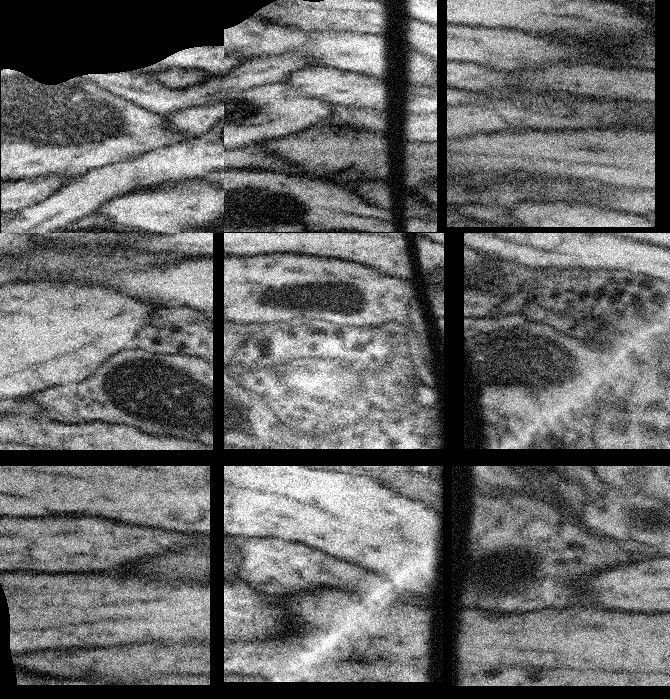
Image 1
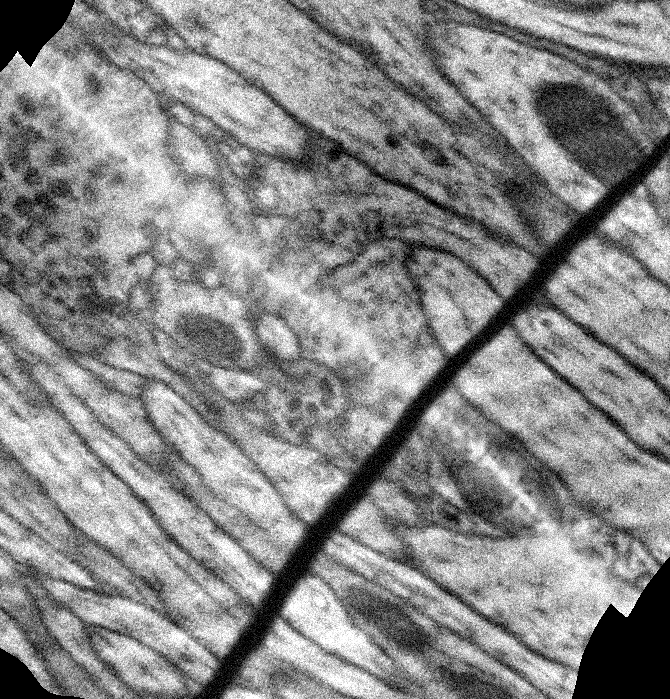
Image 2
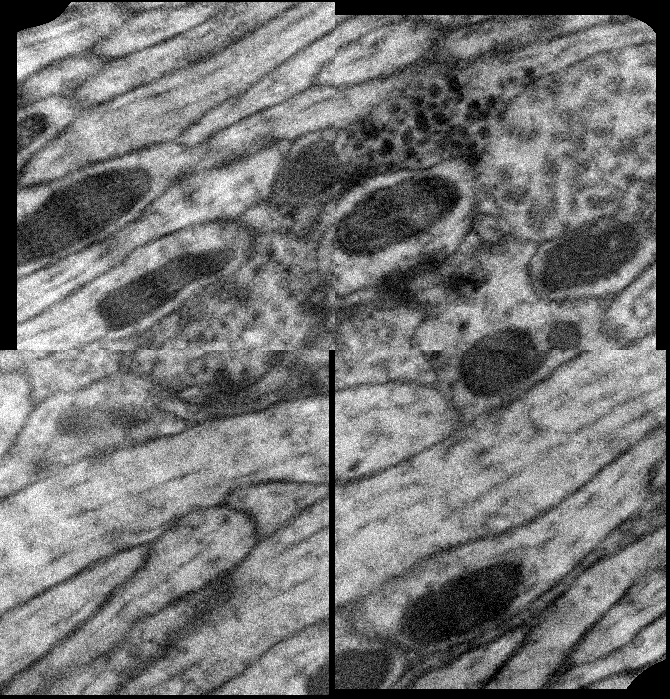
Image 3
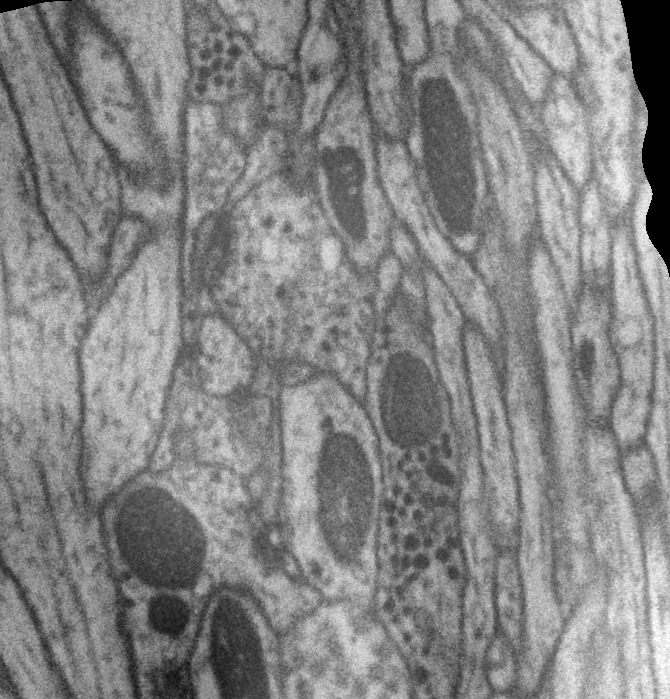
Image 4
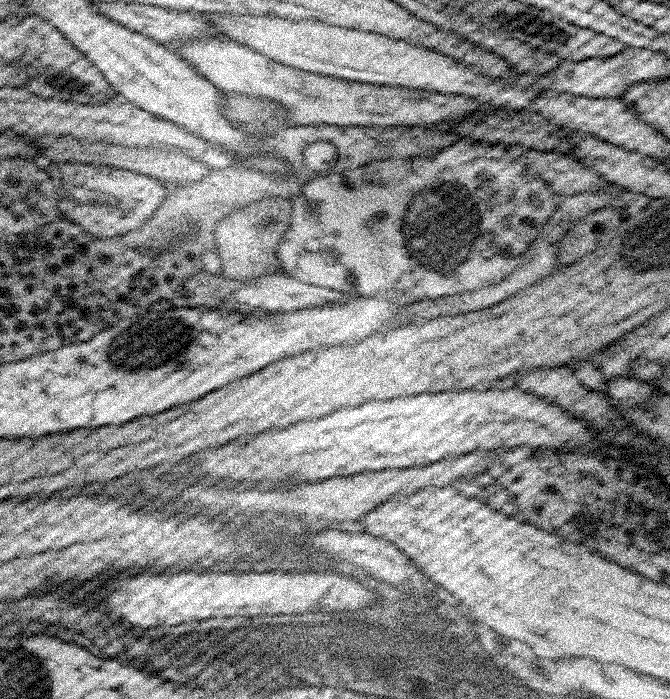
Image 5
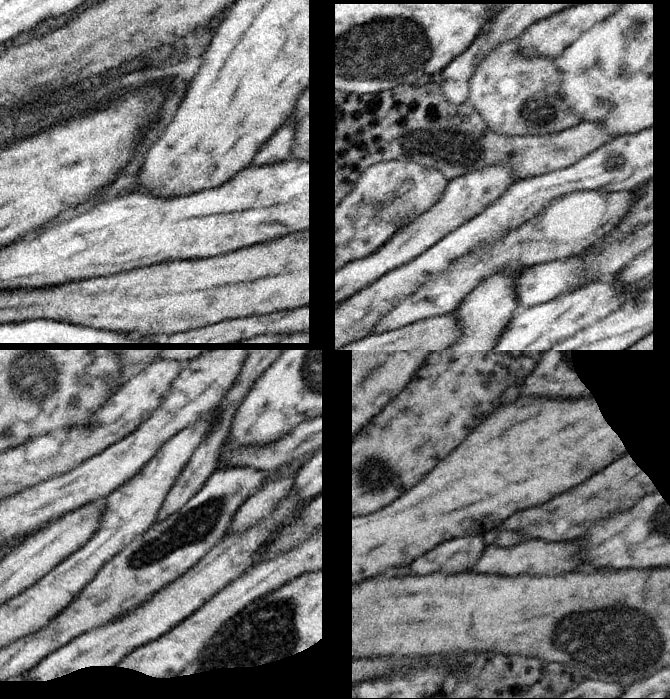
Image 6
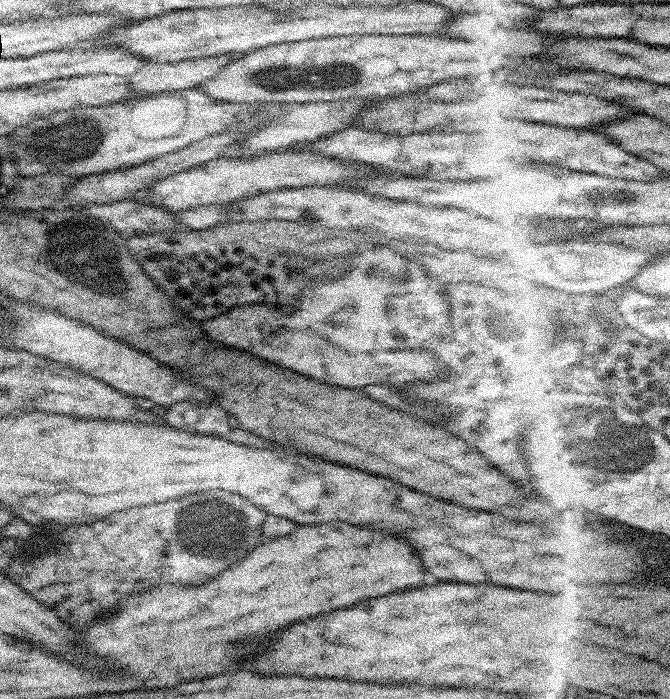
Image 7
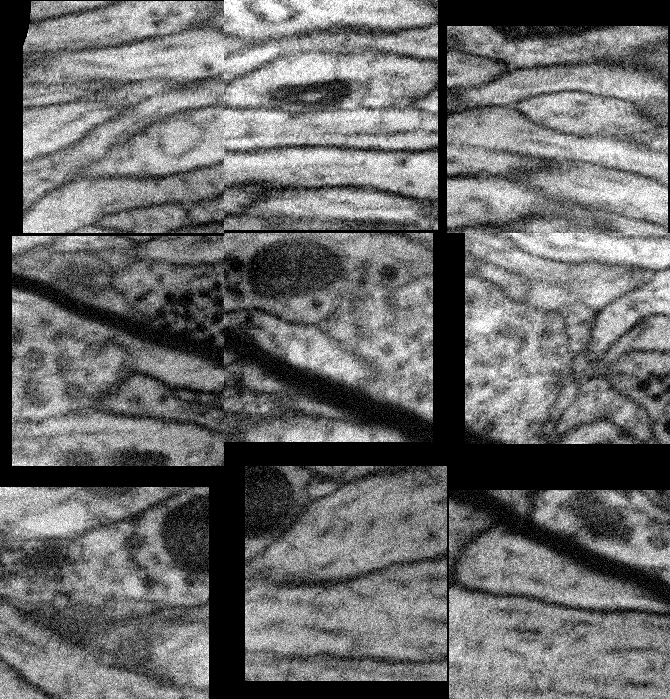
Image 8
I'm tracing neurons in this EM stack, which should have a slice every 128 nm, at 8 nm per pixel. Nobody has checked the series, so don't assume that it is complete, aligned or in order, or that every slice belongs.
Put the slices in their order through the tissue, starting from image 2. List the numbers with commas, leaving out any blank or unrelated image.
2, 1, 3, 4, 8, 7, 6, 5

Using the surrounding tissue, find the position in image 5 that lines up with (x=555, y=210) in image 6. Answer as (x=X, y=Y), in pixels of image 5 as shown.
(x=245, y=132)

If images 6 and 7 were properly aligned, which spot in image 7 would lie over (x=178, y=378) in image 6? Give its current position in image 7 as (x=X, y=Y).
(x=206, y=208)

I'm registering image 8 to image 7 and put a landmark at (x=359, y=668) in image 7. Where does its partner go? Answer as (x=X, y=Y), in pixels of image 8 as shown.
(x=385, y=646)

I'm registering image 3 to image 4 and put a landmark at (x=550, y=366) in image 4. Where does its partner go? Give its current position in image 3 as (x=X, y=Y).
(x=236, y=46)

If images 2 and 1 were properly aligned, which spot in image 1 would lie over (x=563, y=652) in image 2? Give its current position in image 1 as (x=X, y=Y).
(x=8, y=291)

